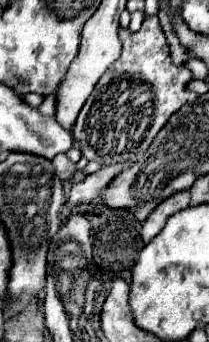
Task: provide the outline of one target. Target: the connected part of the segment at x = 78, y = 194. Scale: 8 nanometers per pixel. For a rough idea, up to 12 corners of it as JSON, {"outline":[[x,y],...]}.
{"outline":[[132,162],[104,166],[88,174],[70,190],[62,218],[68,218],[70,206],[88,204],[100,198],[104,186]]}

